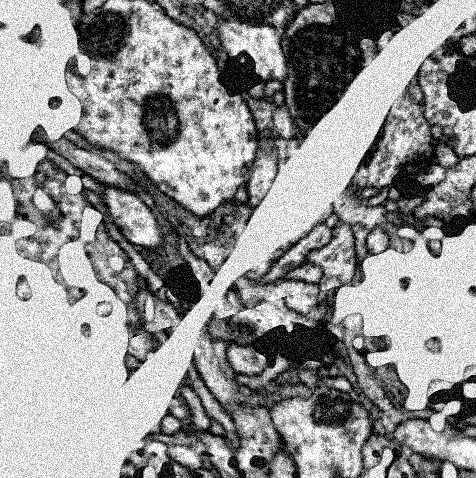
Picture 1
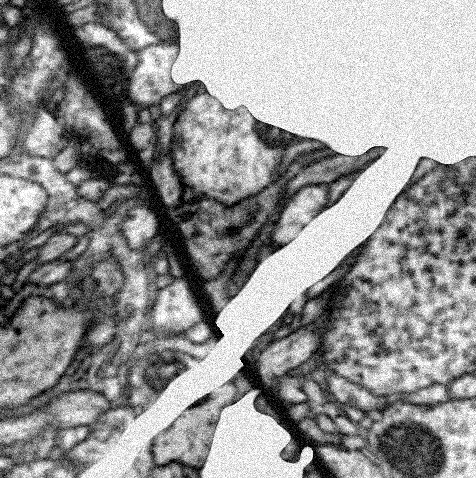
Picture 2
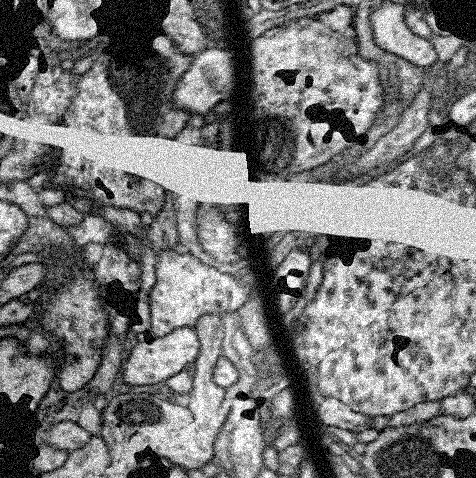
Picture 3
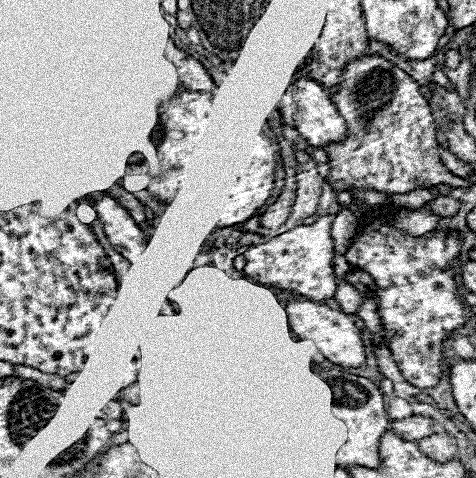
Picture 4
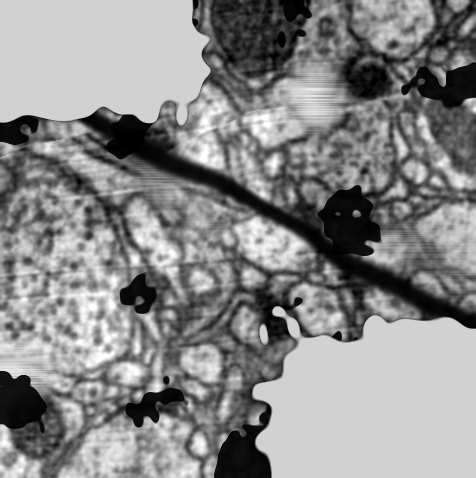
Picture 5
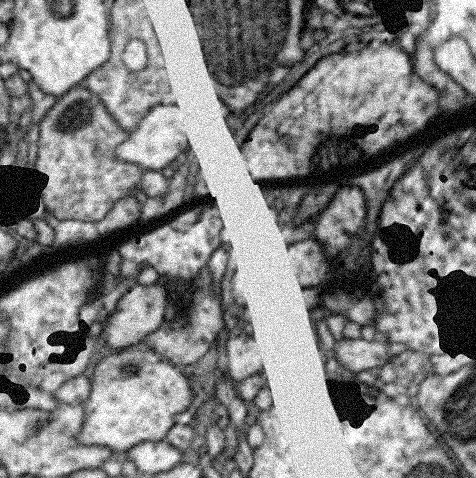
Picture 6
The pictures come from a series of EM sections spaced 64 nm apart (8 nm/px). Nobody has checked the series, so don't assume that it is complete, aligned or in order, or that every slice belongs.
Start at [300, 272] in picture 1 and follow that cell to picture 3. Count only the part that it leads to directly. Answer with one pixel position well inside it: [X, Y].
[238, 451]

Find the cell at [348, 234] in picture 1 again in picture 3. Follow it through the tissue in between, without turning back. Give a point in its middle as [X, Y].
[186, 291]

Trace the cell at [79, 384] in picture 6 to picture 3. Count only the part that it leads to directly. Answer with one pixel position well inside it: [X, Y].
[67, 435]

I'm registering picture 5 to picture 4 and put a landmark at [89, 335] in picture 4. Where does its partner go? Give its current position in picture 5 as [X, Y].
[98, 335]

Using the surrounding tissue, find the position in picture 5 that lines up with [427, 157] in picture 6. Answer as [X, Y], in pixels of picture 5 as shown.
[62, 178]

